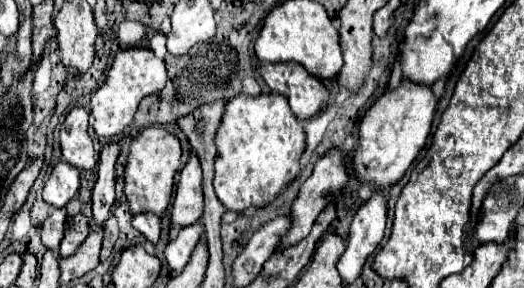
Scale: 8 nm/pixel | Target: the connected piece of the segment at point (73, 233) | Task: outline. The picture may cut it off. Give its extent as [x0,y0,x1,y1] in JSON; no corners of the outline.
[60,214,90,258]

